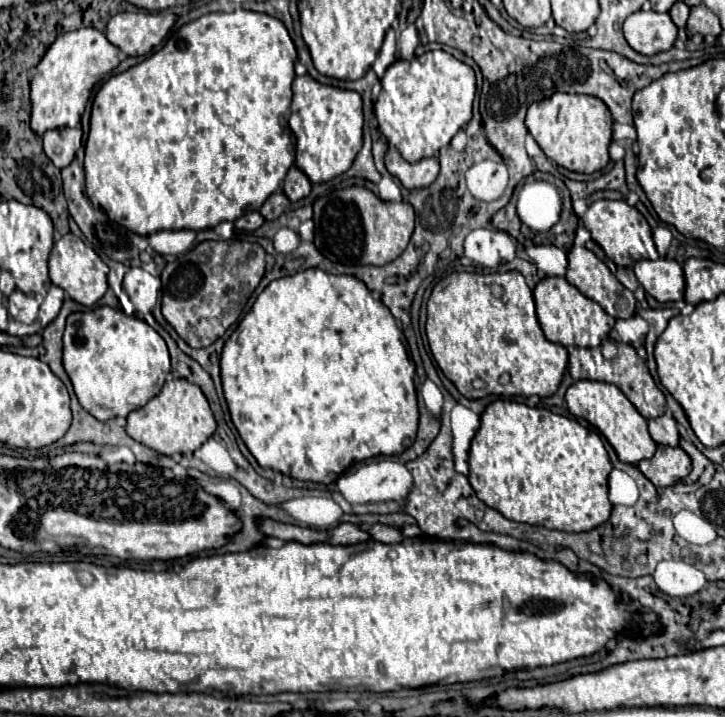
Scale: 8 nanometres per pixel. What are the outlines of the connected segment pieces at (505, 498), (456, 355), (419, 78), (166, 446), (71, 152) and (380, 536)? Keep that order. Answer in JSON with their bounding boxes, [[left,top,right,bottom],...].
[[467,399,613,533],[425,271,567,399],[375,51,475,163],[125,379,215,457],[43,127,83,169],[367,523,403,543]]

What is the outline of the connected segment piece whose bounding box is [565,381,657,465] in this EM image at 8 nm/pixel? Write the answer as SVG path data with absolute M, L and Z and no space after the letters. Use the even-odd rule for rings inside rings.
M575 381L565 393L565 401L569 405L571 415L585 419L595 429L601 431L601 435L615 449L619 461L637 465L641 459L649 459L655 455L657 443L651 439L647 431L647 419L615 385L601 383L601 381Z

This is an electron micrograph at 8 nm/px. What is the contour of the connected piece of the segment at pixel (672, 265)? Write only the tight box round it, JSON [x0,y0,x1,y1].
[635,259,685,303]

